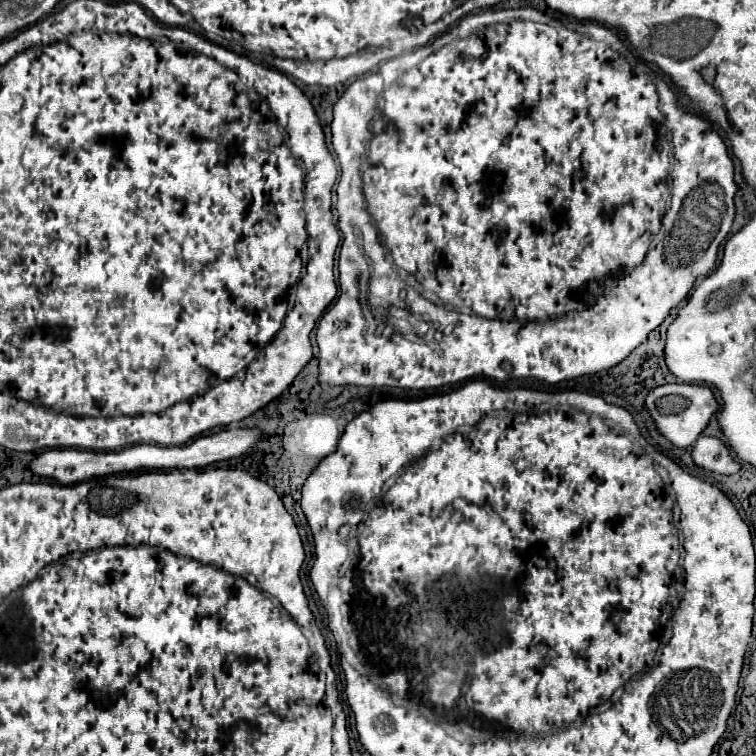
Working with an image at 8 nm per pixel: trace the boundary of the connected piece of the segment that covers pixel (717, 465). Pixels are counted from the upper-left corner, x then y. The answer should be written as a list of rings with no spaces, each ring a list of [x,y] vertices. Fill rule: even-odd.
[[[699,436],[695,440],[695,444],[693,444],[691,458],[703,470],[715,472],[715,474],[727,474],[727,476],[731,476],[731,474],[739,472],[739,468],[741,468],[739,462],[729,452],[729,448],[719,438]]]

